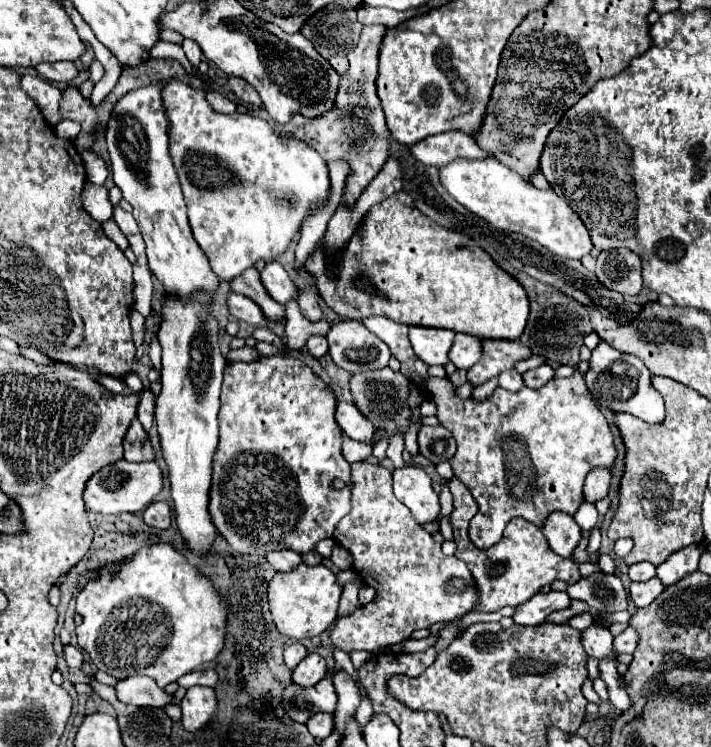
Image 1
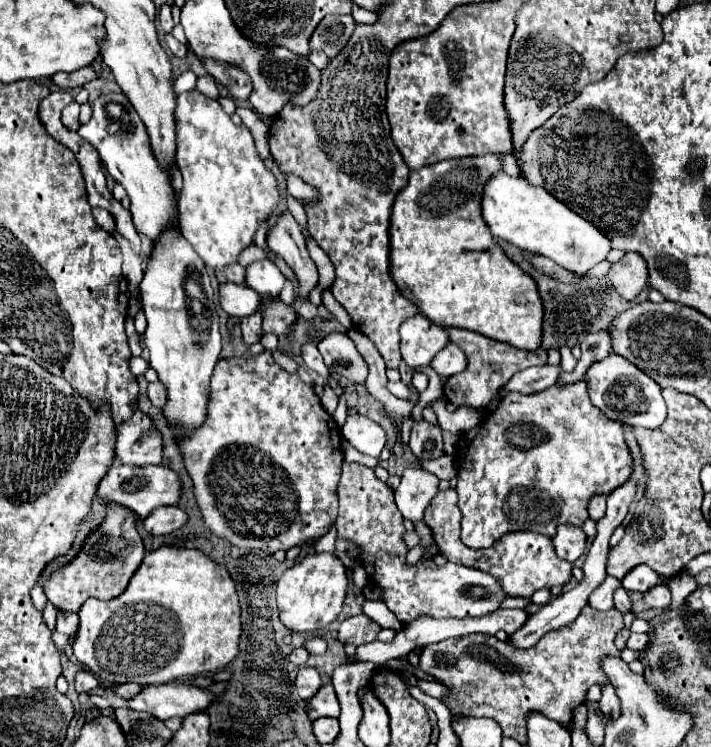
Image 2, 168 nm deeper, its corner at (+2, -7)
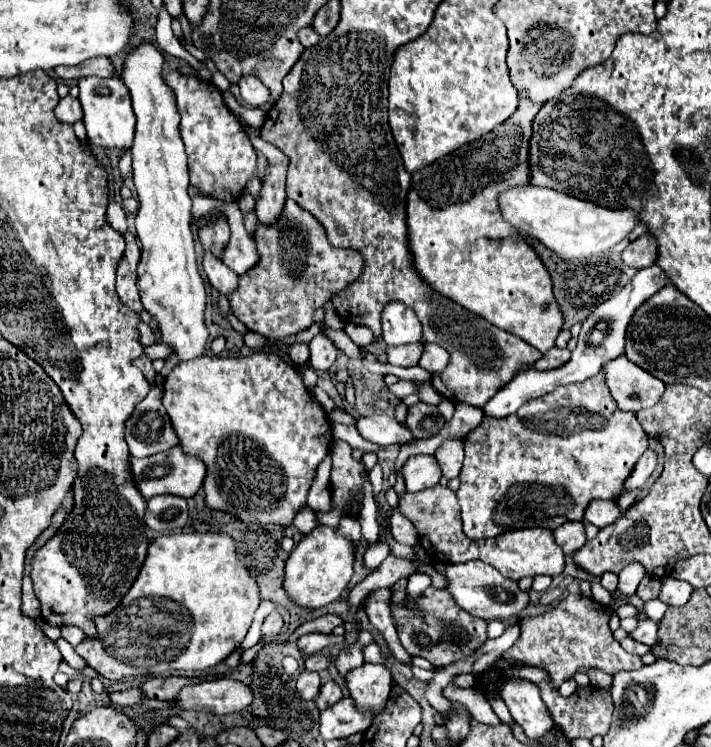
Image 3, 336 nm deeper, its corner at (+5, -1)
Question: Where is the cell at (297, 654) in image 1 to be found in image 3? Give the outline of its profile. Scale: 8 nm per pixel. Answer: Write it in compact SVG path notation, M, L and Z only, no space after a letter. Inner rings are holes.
M312 632L312 634L304 634L298 638L298 648L302 654L306 656L312 656L312 654L318 654L322 652L324 648L332 646L332 644L338 644L342 642L340 636L336 636L334 632L330 634L322 634L322 632Z

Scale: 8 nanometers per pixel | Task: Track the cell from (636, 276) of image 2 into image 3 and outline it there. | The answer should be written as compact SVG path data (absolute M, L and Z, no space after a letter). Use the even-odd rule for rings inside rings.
M646 232L640 238L636 238L634 242L630 242L630 246L622 252L624 264L634 266L634 268L652 266L656 262L656 256L658 256L658 244L650 232Z

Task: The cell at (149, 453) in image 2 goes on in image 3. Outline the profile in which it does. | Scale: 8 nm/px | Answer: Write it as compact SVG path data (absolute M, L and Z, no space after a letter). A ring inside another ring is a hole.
M156 384L128 418L126 442L134 458L166 452L178 444L178 436L162 406L162 390Z

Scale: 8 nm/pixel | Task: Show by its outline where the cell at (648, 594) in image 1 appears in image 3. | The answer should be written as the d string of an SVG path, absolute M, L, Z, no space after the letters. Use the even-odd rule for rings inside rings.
M672 576L662 580L662 590L660 590L660 600L670 604L670 606L684 606L690 596L692 596L692 586L688 582L676 580Z

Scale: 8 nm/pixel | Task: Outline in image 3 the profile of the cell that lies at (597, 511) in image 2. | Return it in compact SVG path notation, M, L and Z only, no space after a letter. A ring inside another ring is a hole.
M594 500L584 514L584 520L588 520L590 524L594 524L596 528L604 528L614 524L620 518L620 506L618 502L612 500Z

